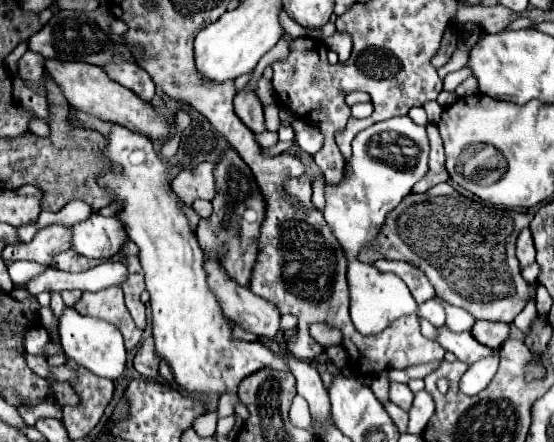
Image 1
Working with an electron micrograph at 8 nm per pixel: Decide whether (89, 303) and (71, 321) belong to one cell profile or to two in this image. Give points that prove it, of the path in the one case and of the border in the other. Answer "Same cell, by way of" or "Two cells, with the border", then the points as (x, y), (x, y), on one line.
Two cells, with the border (74, 307), (74, 310), (80, 314), (93, 316), (94, 318), (103, 318), (117, 326), (118, 330), (122, 333), (124, 346), (127, 351)

